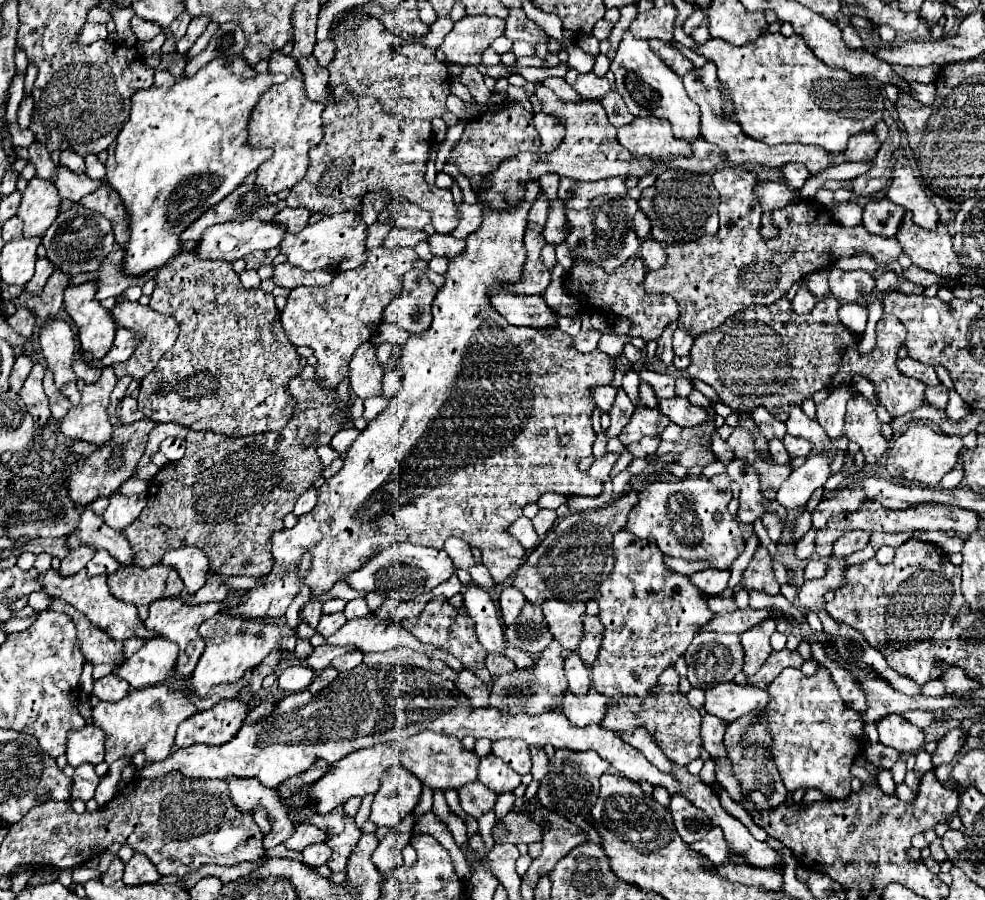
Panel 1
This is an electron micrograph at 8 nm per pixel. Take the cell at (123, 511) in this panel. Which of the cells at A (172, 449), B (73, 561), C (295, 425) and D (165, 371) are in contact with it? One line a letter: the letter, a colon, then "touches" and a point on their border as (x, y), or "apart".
A: apart
B: apart
C: touches (139, 515)
D: apart

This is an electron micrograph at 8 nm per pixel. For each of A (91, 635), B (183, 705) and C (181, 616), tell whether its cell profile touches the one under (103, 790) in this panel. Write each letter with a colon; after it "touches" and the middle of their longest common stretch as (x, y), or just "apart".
A: apart
B: touches (119, 759)
C: apart

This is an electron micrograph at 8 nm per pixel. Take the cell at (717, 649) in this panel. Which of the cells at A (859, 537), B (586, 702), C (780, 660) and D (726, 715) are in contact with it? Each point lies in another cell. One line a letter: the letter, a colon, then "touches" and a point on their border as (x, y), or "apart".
A: apart
B: apart
C: apart
D: touches (719, 683)

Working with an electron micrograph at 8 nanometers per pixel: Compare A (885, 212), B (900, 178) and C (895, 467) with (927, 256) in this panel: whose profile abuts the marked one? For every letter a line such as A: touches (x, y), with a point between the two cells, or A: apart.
A: touches (901, 224)
B: touches (919, 225)
C: apart

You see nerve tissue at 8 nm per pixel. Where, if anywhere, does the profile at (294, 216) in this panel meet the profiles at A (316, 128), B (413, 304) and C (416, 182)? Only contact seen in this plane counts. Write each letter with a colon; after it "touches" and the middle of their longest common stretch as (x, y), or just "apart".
A: apart
B: apart
C: touches (301, 205)

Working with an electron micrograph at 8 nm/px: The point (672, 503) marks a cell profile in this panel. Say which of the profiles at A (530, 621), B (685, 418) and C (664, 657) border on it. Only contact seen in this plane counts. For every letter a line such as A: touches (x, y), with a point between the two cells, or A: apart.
A: apart
B: apart
C: touches (646, 538)

